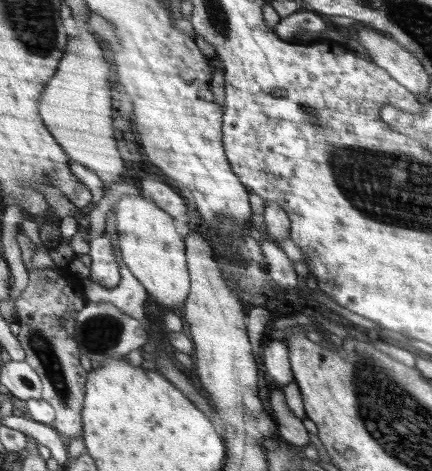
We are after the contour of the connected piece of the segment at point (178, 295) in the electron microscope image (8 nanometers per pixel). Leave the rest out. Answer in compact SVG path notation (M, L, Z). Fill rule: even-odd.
M123 195L116 203L118 245L128 270L148 291L149 299L168 309L178 309L187 302L188 281L184 243L174 229L174 221L168 212L142 195Z

